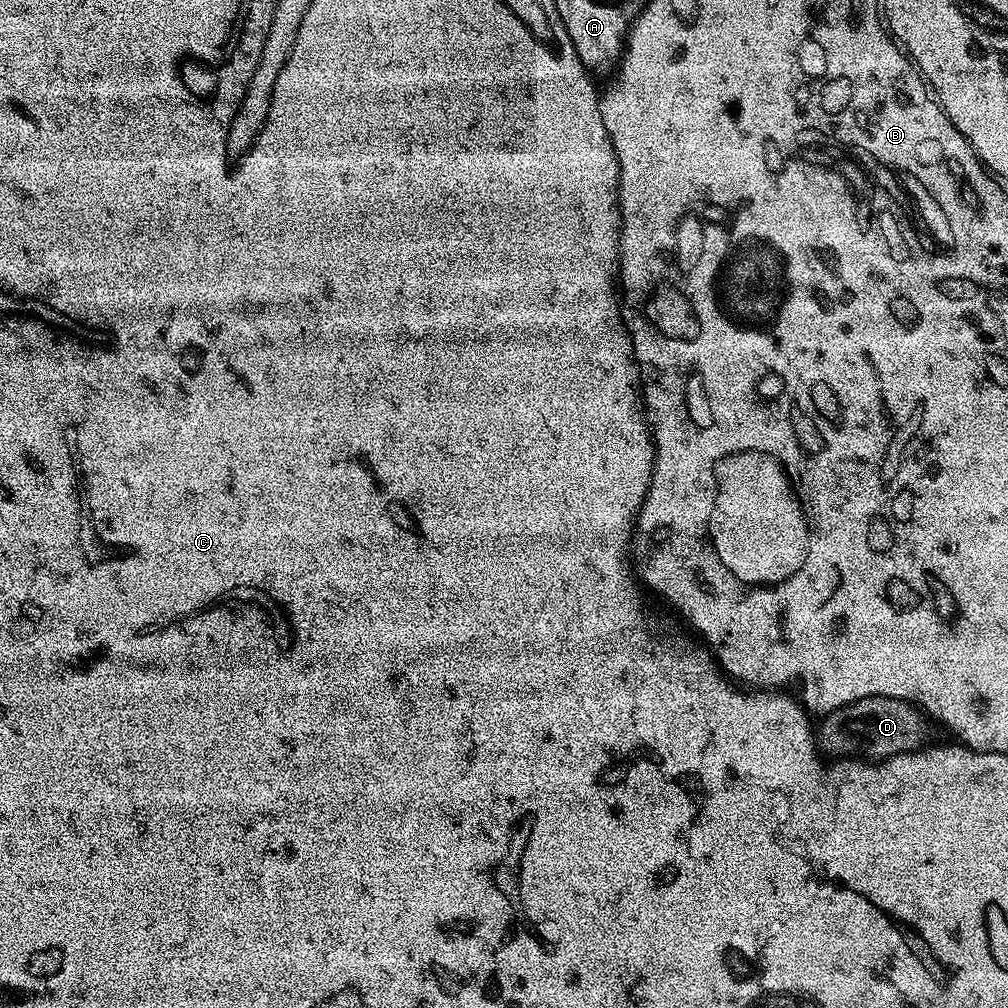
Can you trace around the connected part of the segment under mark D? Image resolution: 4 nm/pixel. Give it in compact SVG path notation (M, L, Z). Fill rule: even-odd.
M881 696L862 698L858 702L827 713L821 719L824 721L821 722L820 728L818 724L818 748L821 753L834 751L840 732L845 732L850 739L856 740L858 747L864 748L865 754L868 755L865 757L872 762L912 754L925 743L923 719L925 720L925 717L905 701Z

